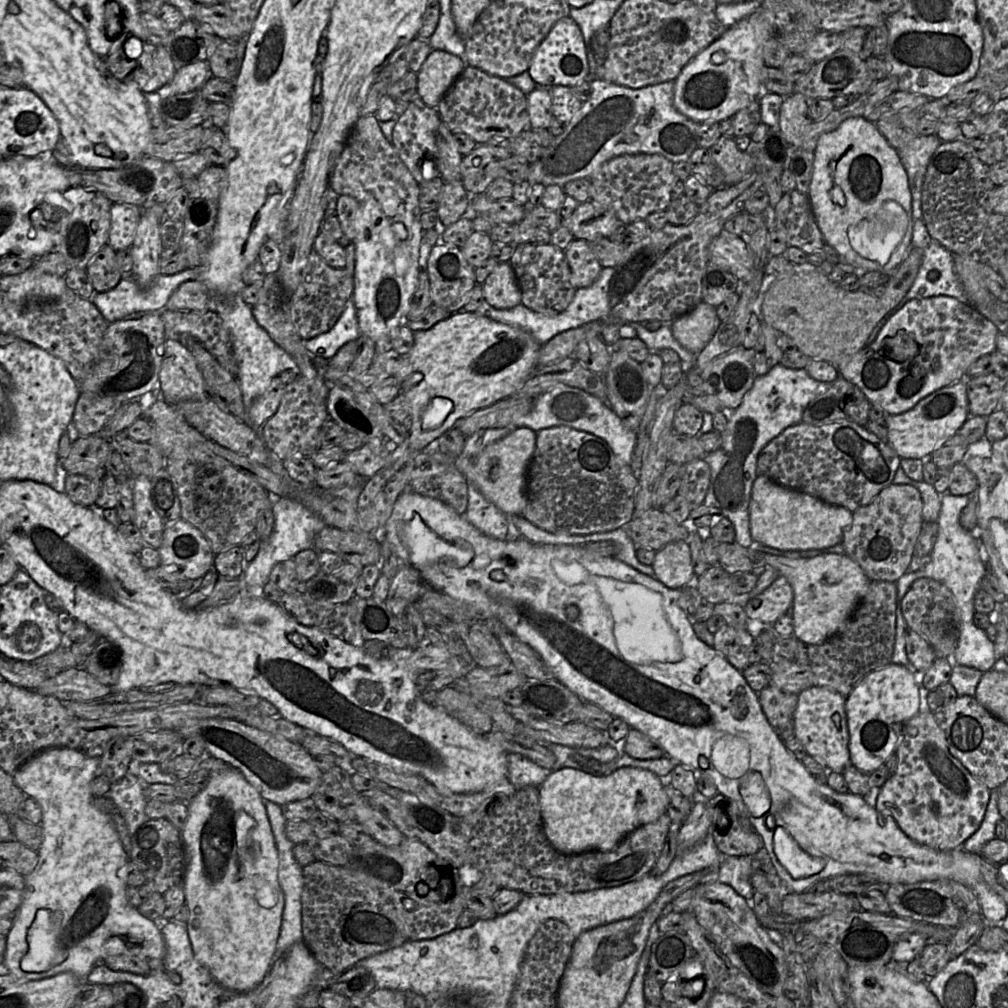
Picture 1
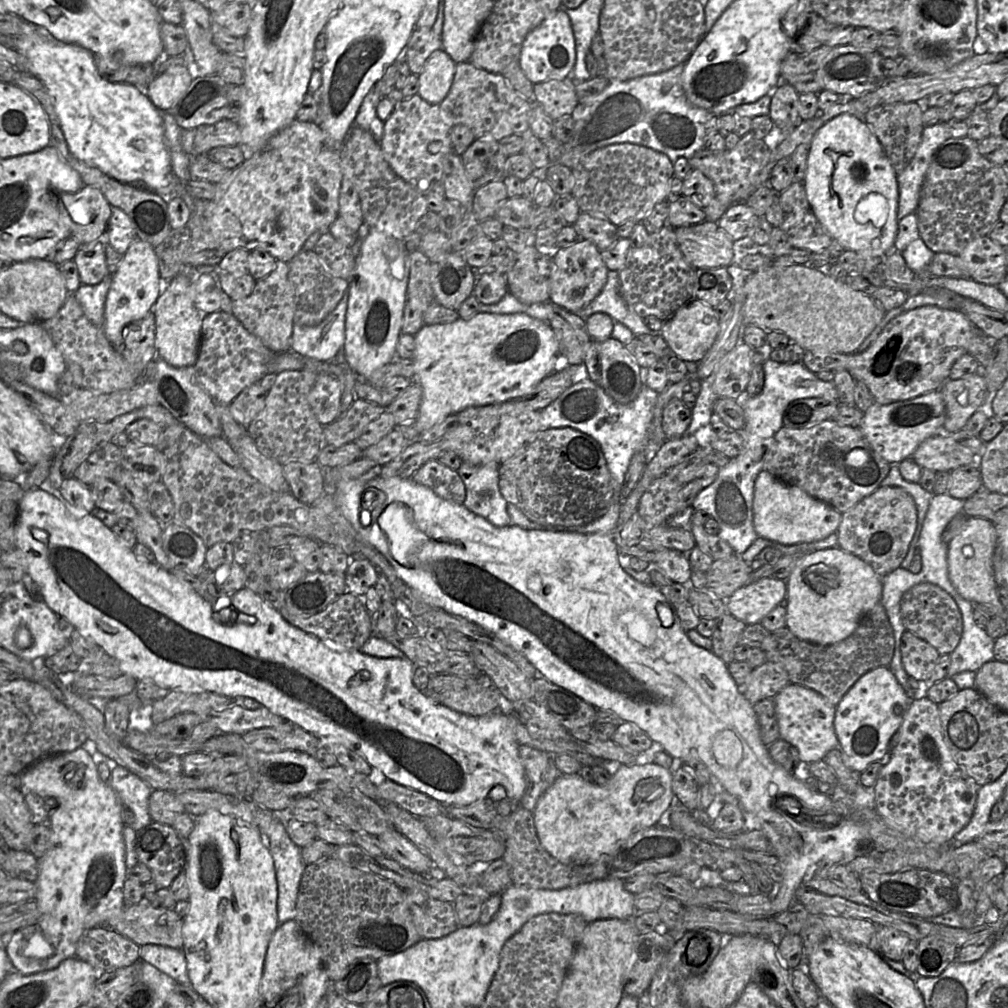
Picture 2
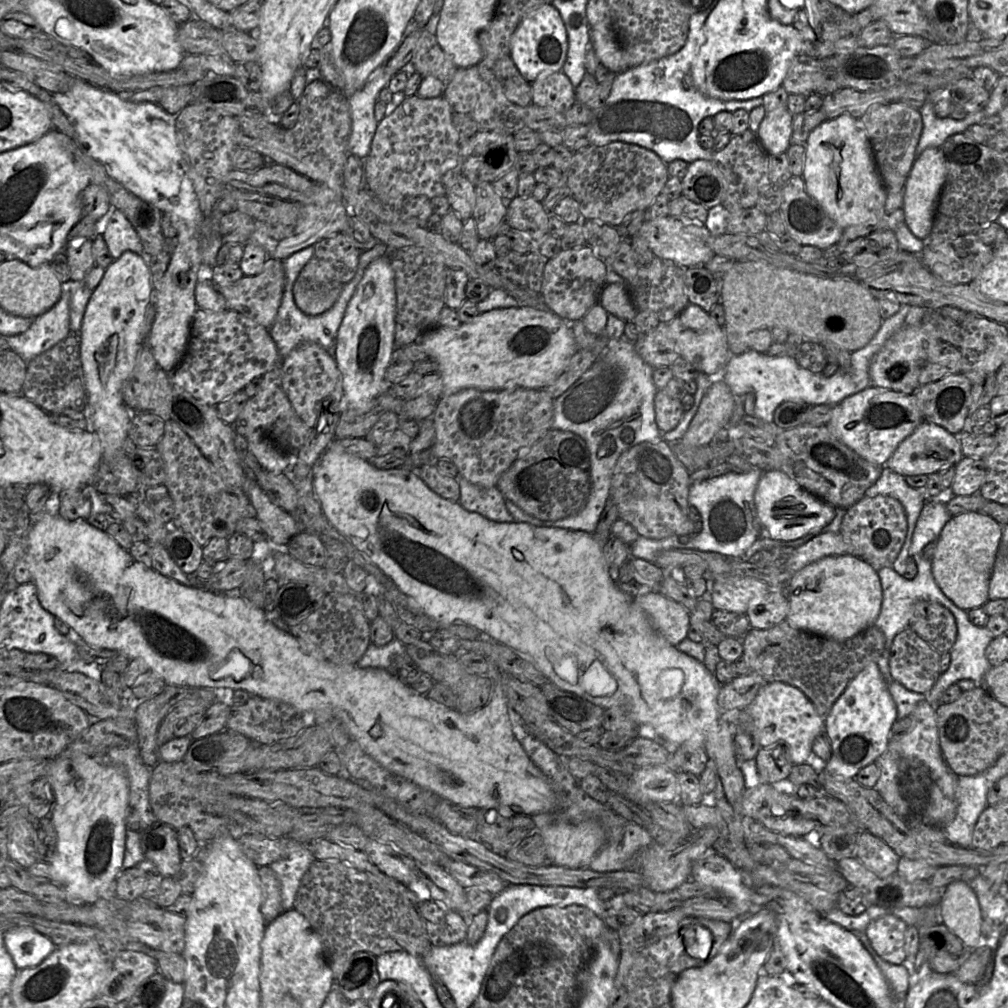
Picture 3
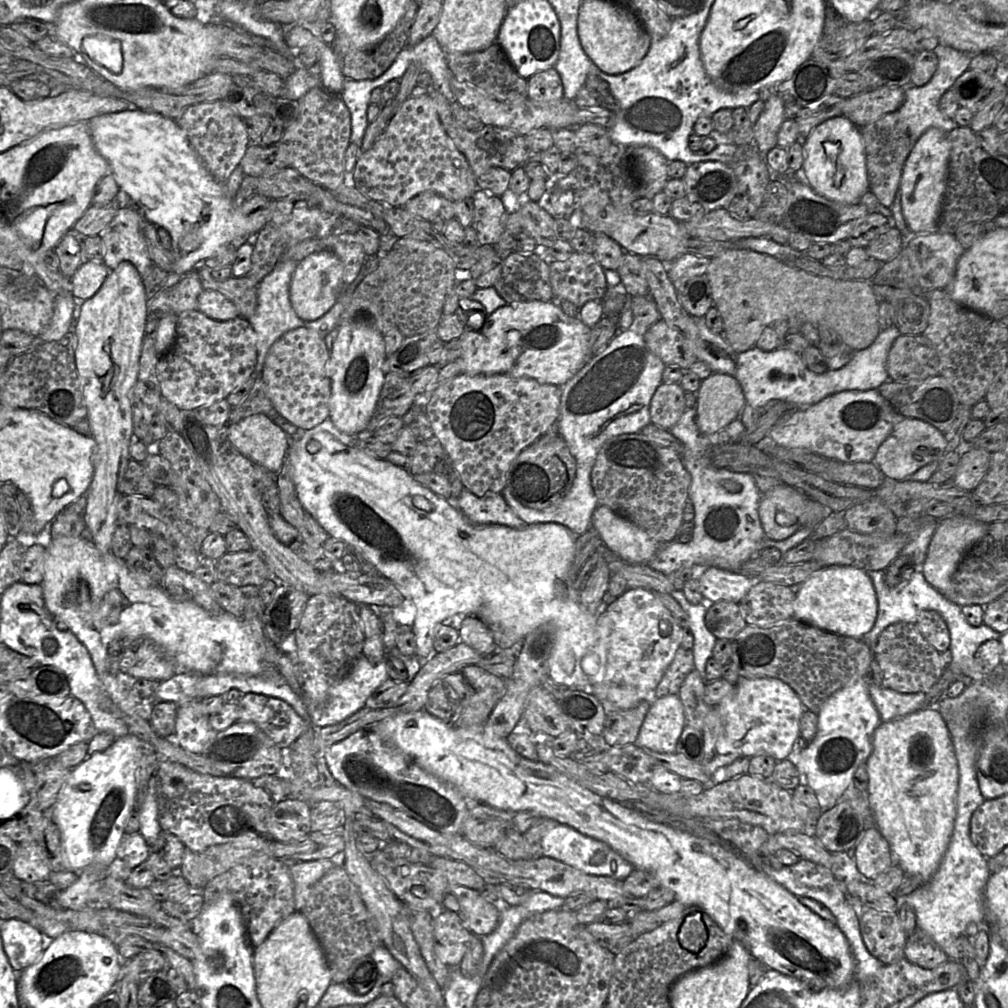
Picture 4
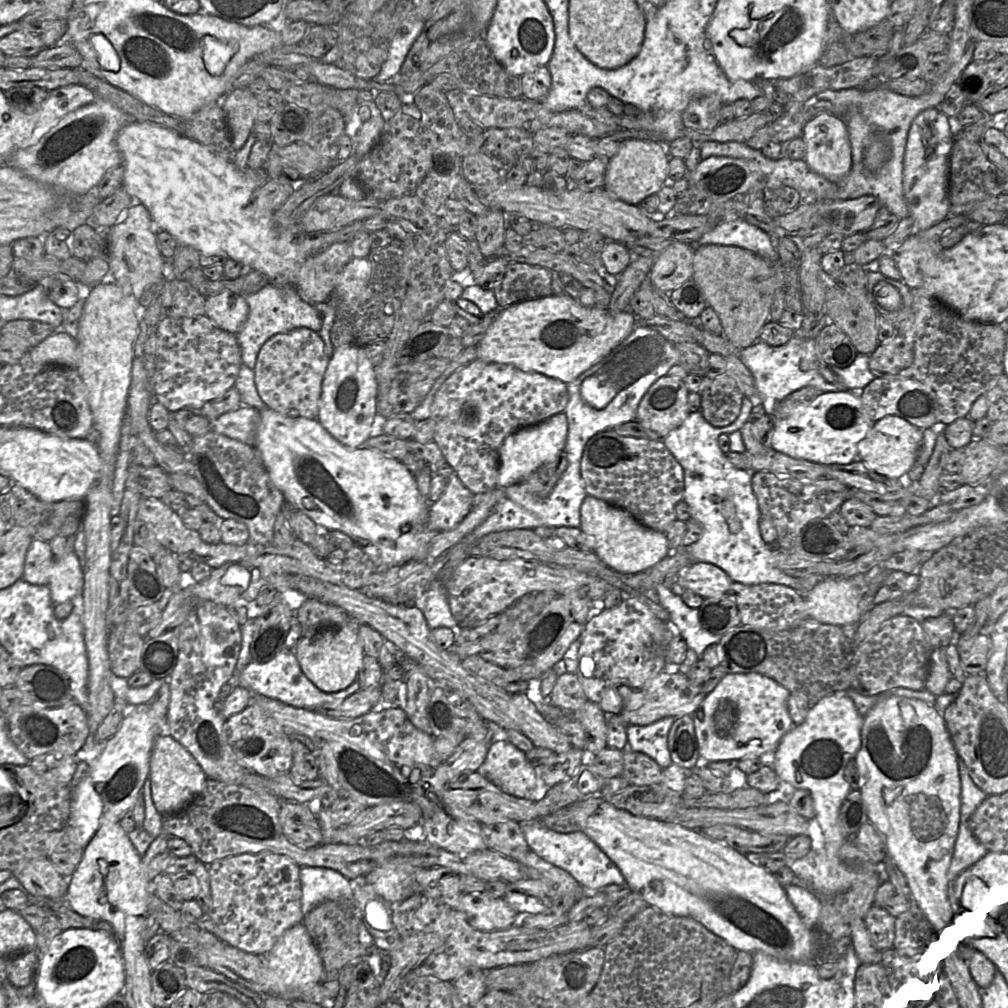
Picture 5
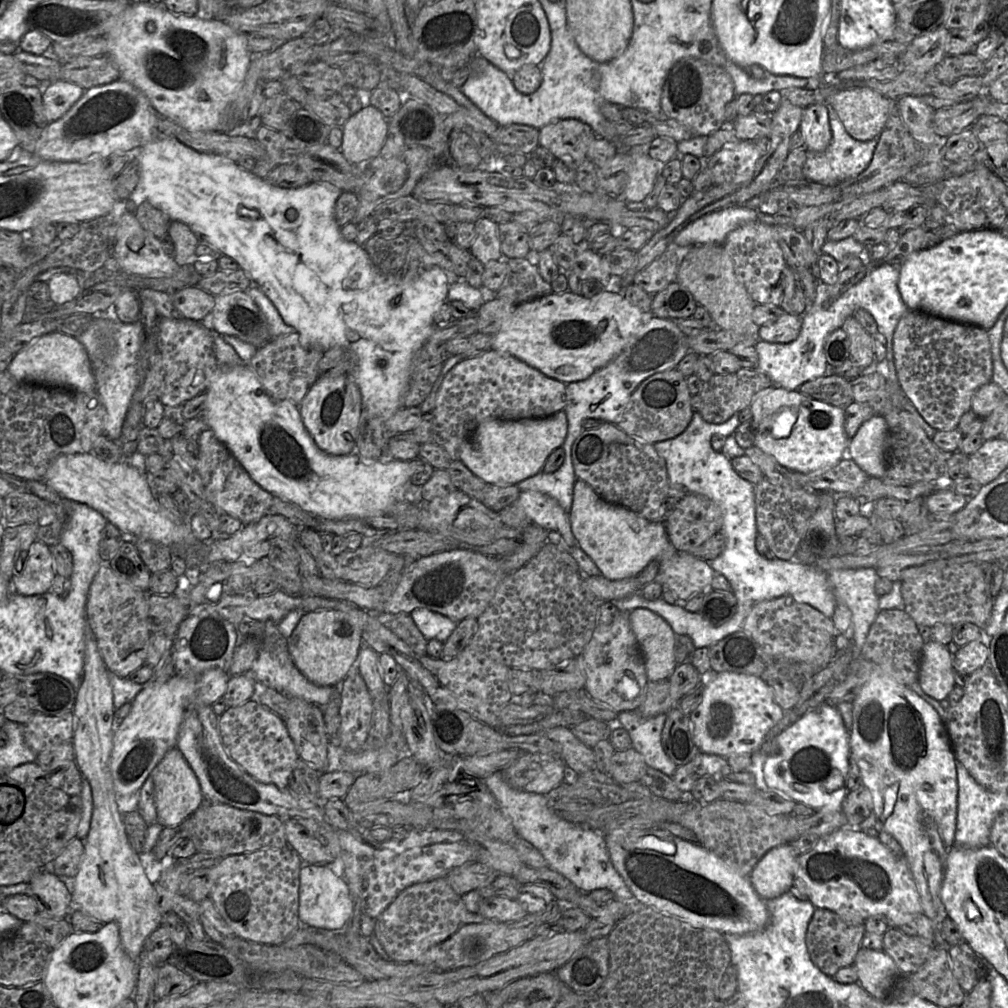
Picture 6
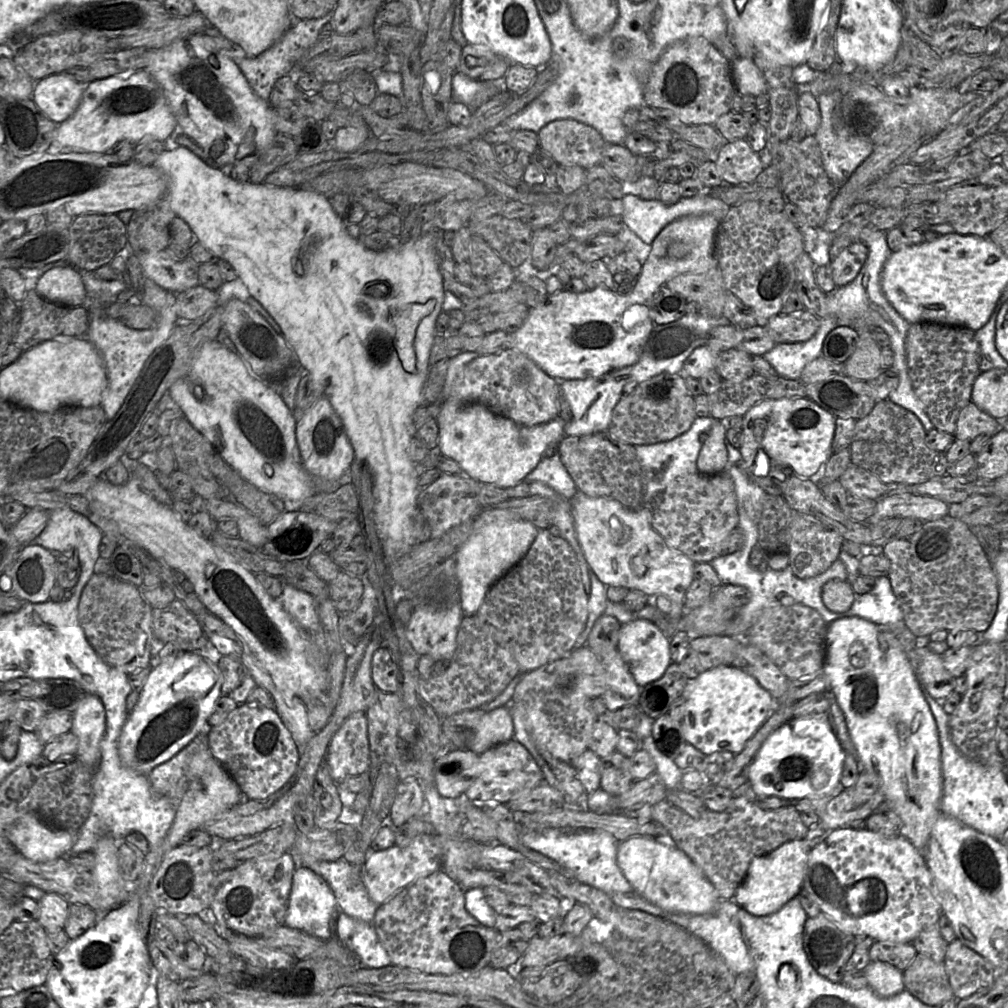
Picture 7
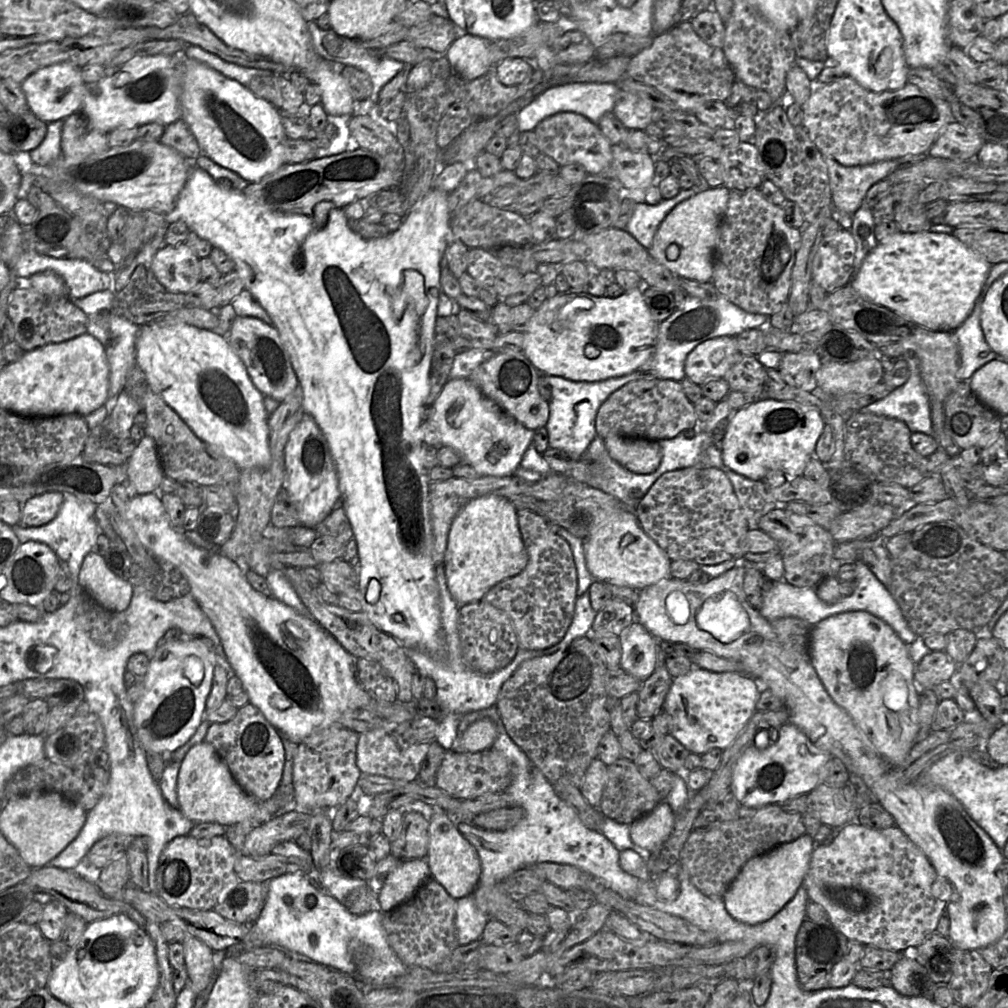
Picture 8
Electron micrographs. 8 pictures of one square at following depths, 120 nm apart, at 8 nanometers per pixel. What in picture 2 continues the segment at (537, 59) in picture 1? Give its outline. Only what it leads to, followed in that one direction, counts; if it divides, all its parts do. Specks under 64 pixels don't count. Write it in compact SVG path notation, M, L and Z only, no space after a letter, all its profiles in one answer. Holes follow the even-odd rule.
M561 9L547 16L525 37L518 63L532 84L572 76L576 61L575 39L569 16Z

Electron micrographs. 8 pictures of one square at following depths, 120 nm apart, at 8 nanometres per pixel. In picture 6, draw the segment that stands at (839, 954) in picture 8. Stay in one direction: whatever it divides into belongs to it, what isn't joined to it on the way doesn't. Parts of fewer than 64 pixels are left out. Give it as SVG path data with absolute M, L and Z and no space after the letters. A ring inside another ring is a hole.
M816 908L806 932L806 946L812 962L824 974L833 977L839 969L854 963L865 932L865 922L852 922L831 910Z

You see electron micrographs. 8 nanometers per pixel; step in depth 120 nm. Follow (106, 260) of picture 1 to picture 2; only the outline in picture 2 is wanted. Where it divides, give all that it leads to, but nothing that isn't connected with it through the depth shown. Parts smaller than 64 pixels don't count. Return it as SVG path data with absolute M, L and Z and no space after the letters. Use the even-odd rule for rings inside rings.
M95 240L81 245L73 261L77 265L82 284L95 285L110 275L107 269L103 241Z

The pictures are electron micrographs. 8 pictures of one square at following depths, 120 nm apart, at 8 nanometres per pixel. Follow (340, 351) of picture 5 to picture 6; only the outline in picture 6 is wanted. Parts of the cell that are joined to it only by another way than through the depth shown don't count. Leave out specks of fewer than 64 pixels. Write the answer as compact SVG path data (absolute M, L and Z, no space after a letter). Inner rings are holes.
M350 372L319 377L298 408L305 428L322 451L331 455L353 453L362 426L363 409L360 390Z

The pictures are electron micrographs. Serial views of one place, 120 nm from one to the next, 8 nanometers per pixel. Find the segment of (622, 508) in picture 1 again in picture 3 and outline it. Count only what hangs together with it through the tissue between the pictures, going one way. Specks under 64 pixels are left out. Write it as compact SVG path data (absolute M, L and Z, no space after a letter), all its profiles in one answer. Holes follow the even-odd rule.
M550 429L500 476L497 487L505 499L540 520L575 515L586 505L591 491L588 447L582 437L571 431Z

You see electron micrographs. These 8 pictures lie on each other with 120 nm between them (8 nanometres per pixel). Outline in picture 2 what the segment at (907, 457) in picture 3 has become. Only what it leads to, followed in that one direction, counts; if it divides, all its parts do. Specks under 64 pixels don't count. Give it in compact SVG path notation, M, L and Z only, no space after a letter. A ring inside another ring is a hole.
M945 433L924 440L911 458L922 469L935 472L951 472L964 465L977 466L980 470L979 458L970 449L958 444Z

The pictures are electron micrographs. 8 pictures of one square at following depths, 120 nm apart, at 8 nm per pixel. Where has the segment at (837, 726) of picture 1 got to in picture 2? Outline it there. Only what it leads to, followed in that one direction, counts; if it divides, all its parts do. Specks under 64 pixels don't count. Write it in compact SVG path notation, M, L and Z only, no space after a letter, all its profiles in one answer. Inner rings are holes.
M790 683L773 700L780 739L795 746L803 762L810 764L823 760L830 750L838 747L834 729L836 706L827 698L812 689Z

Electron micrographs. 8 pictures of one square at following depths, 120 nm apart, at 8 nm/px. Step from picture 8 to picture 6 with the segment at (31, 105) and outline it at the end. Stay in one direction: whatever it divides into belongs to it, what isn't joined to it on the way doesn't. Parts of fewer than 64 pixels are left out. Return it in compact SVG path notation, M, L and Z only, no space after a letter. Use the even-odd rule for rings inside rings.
M65 80L41 85L43 106L50 122L60 119L84 94L85 89Z

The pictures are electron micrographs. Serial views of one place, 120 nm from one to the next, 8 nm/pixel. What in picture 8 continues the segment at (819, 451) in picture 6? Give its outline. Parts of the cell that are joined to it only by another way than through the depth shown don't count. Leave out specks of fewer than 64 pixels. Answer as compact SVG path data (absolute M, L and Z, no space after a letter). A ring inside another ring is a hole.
M764 399L732 413L721 448L726 467L749 479L764 482L778 474L783 476L783 482L803 475L825 427L819 410L797 402Z

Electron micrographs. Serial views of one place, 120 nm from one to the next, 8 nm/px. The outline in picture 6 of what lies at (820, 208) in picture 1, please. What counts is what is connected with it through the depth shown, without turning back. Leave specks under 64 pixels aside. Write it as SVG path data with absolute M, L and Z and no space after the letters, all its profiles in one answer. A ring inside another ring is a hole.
M818 103L805 107L799 129L805 139L805 147L808 151L824 151L832 139L826 106Z

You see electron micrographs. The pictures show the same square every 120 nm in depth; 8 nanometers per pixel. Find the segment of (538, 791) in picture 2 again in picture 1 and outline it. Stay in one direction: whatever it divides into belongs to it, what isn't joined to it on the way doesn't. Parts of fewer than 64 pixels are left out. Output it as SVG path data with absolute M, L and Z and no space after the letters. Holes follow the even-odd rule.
M518 753L507 754L507 767L507 778L516 790L525 786L540 787L551 772Z

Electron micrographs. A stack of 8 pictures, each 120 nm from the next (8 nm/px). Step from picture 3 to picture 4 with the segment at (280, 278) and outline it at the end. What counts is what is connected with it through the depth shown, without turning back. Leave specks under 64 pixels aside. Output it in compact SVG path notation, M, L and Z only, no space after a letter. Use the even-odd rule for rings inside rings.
M199 266L197 271L203 289L215 290L223 294L236 306L240 316L249 318L255 312L257 306L257 286L247 286L245 275L226 280L216 280L211 276L210 269Z

